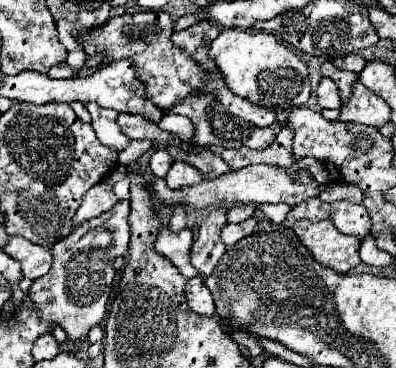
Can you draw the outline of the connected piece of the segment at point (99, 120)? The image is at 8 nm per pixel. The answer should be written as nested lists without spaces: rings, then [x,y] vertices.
[[[86,103],[86,109],[92,115],[92,127],[94,127],[100,143],[122,153],[130,145],[130,139],[122,133],[122,129],[116,121],[118,113],[114,109],[104,109],[96,103]]]

